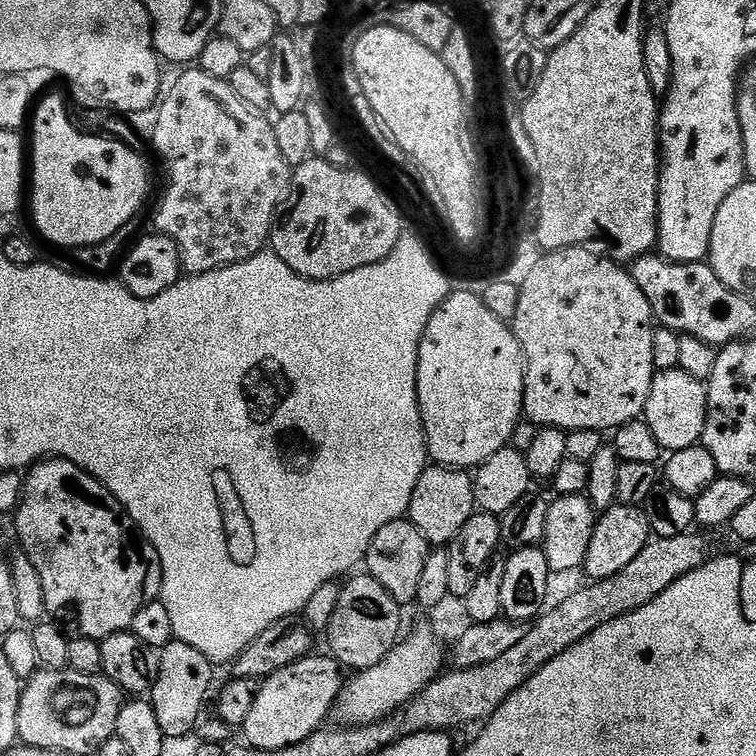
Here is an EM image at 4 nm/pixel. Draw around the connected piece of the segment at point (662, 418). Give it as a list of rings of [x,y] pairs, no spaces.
[[[671,368],[669,372],[657,372],[652,379],[648,401],[642,413],[642,419],[654,430],[658,446],[665,453],[686,450],[686,446],[700,443],[702,430],[706,426],[708,409],[708,390],[705,381]]]

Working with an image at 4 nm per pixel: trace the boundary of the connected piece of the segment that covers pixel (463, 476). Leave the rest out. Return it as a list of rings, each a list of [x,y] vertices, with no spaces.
[[[443,466],[425,468],[422,478],[418,478],[418,486],[414,486],[414,494],[410,498],[407,519],[428,540],[432,546],[447,546],[449,542],[470,522],[477,511],[474,498],[473,477],[467,471]]]

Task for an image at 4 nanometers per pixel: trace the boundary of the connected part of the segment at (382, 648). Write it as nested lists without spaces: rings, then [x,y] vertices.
[[[355,576],[347,581],[348,585],[345,583],[341,587],[338,607],[334,609],[334,618],[330,618],[330,626],[326,633],[329,648],[327,651],[332,659],[345,669],[375,670],[378,662],[389,656],[401,639],[402,605],[394,602],[394,598],[386,594],[382,582],[378,582],[373,576]]]

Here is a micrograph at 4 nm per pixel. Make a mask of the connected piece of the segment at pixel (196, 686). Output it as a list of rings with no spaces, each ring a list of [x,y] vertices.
[[[172,639],[165,648],[159,649],[160,669],[158,682],[150,693],[150,702],[154,706],[154,715],[162,725],[162,734],[170,738],[188,738],[197,731],[205,715],[204,703],[209,703],[212,688],[212,672],[214,665],[205,656],[198,654],[194,646],[186,646],[186,642]]]

